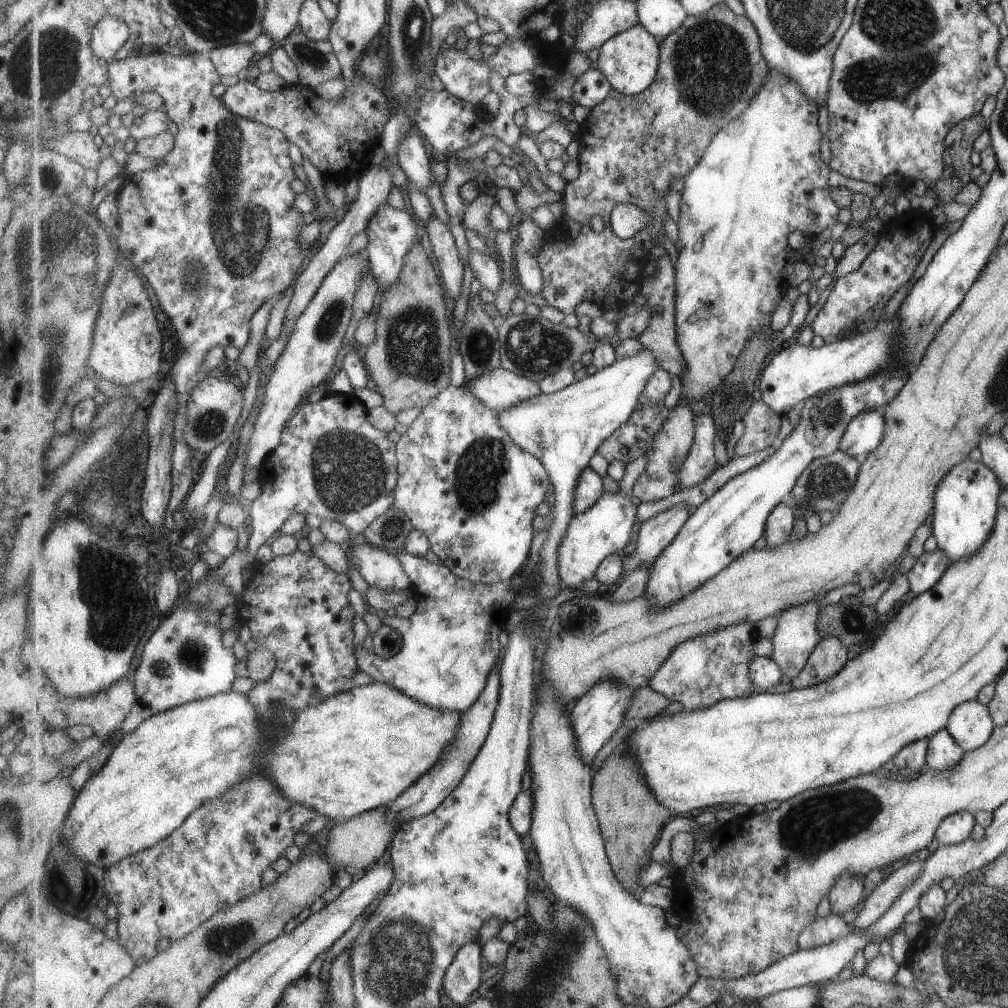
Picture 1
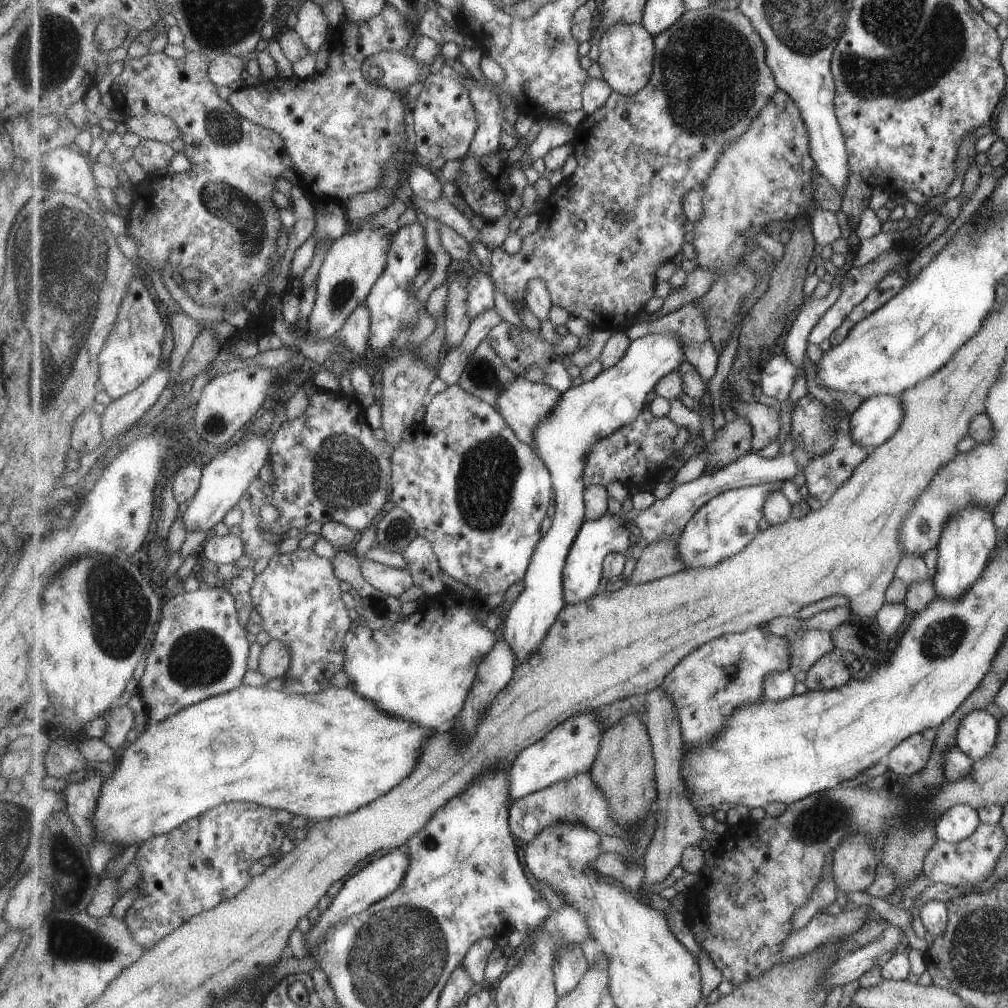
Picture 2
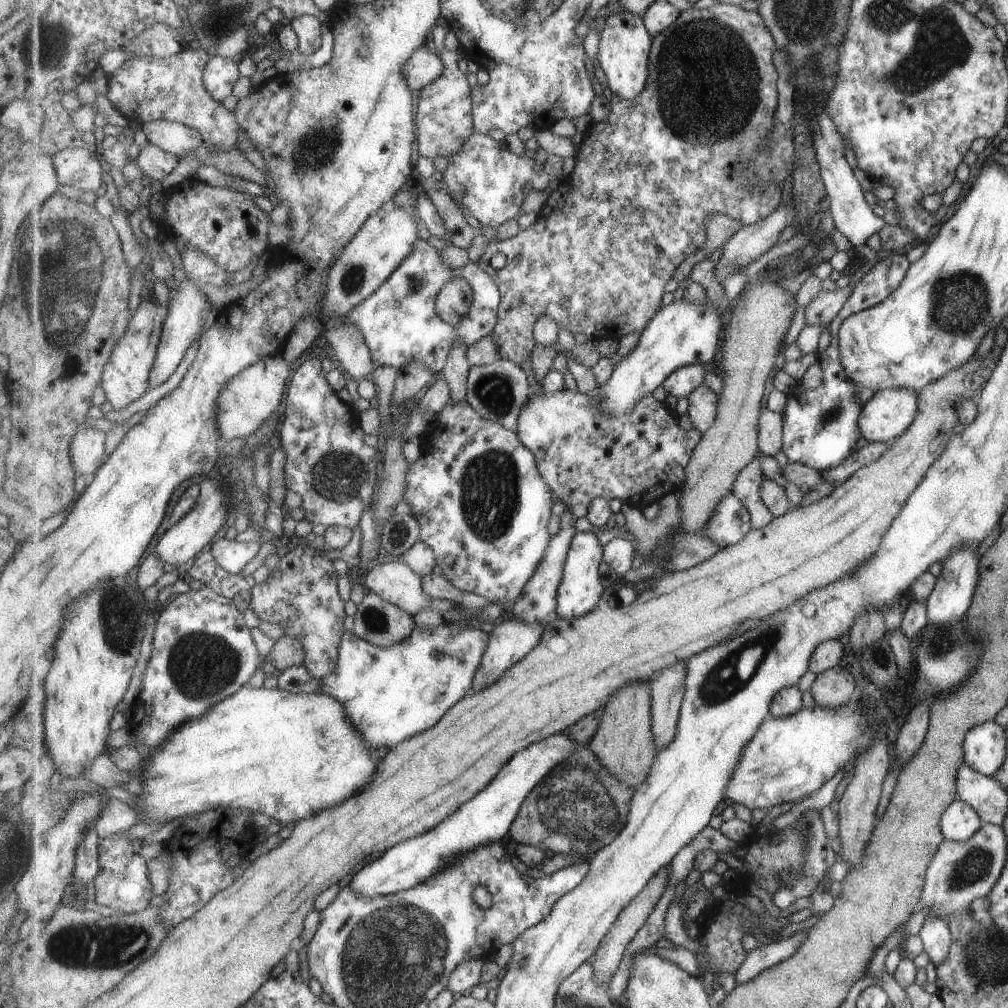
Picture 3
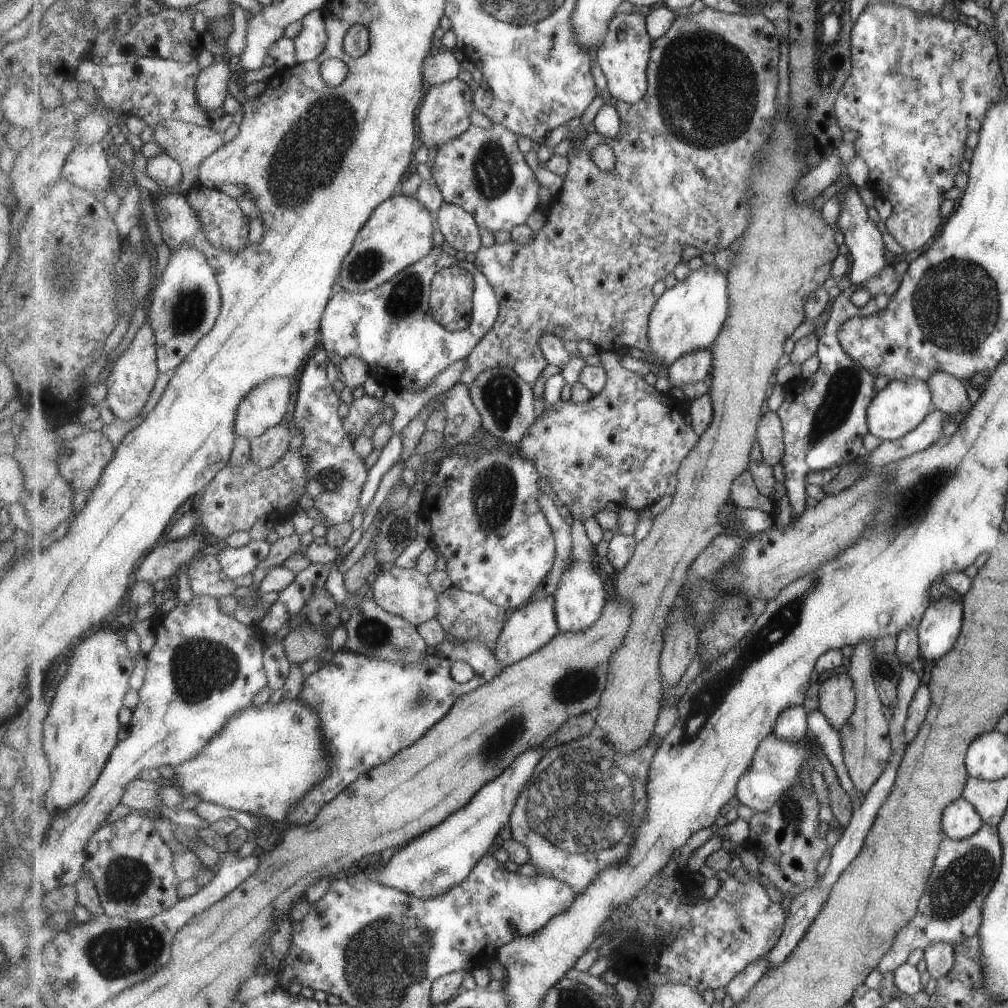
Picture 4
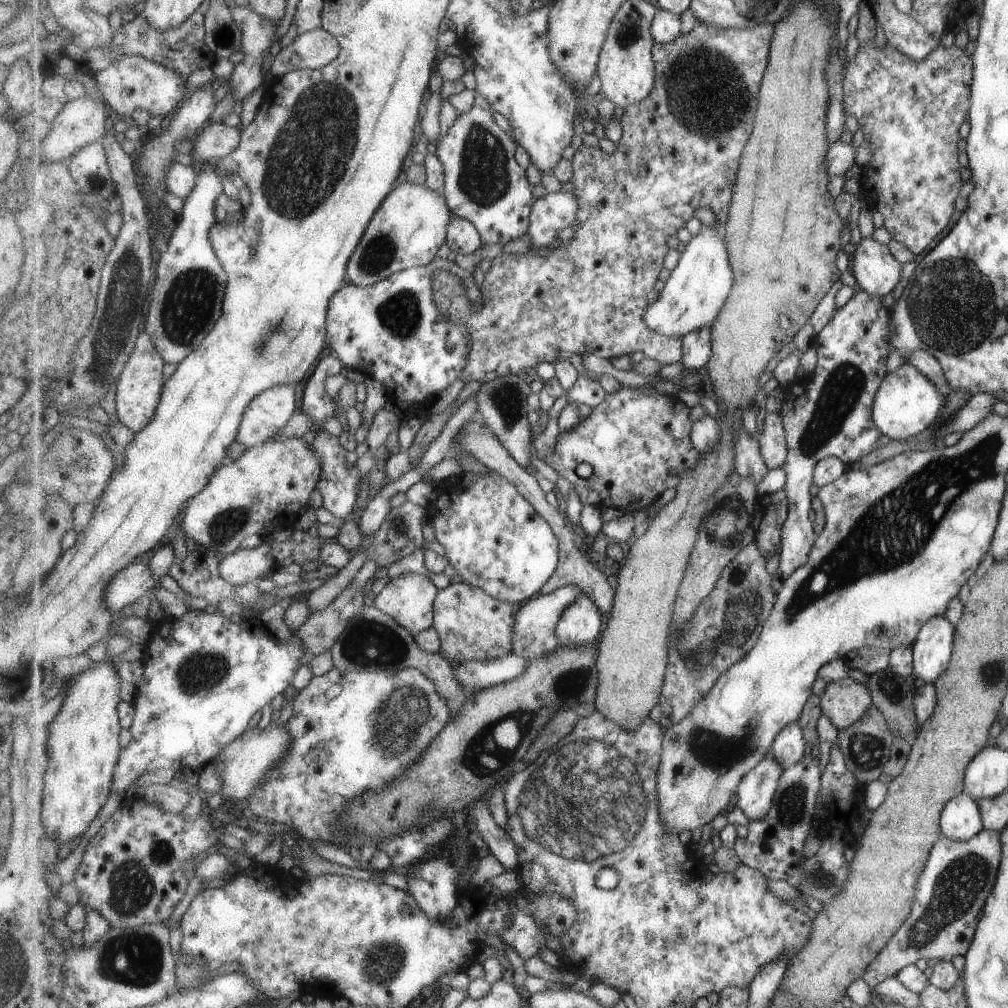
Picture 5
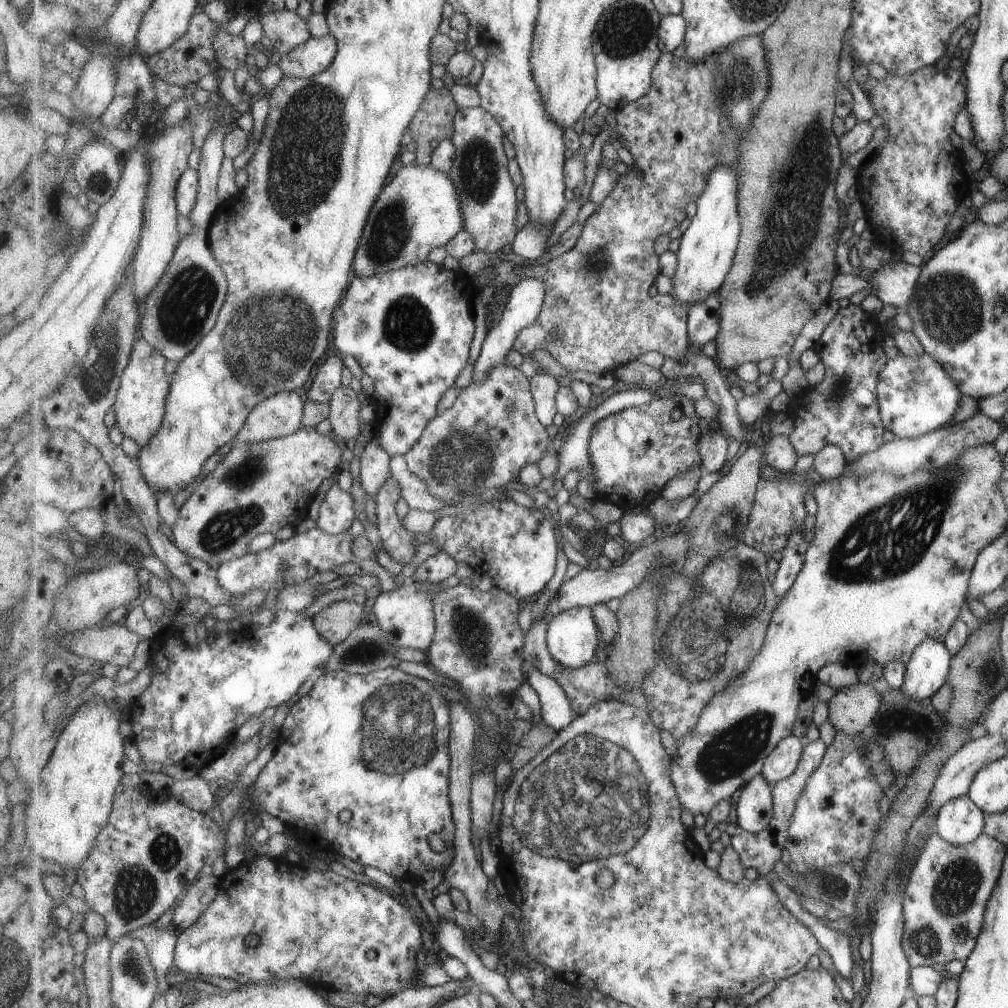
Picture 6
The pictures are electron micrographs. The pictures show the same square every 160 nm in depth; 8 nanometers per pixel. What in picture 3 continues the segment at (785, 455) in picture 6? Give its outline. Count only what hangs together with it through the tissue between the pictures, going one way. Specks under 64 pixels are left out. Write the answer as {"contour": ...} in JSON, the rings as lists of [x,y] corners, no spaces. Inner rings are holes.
{"contour":[[[767,408],[759,416],[759,440],[761,453],[776,457],[784,448],[784,416]]]}

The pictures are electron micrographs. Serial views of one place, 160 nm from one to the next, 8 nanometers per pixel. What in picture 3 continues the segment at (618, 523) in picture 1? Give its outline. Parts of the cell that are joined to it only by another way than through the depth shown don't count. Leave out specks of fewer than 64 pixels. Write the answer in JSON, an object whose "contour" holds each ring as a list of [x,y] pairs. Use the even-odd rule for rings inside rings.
{"contour":[[[577,531],[570,549],[566,571],[558,590],[557,612],[558,618],[574,619],[591,612],[606,591],[601,584],[601,572],[599,572],[599,566],[604,561],[604,544],[601,544],[595,531]]]}

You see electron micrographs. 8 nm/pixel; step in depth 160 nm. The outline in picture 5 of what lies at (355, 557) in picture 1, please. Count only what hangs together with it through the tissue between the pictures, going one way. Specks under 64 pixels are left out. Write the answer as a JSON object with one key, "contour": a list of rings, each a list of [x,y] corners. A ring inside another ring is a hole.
{"contour":[[[403,574],[388,582],[388,585],[375,596],[373,606],[391,616],[399,626],[409,630],[413,636],[417,636],[424,630],[434,627],[434,605],[439,592],[428,576]]]}

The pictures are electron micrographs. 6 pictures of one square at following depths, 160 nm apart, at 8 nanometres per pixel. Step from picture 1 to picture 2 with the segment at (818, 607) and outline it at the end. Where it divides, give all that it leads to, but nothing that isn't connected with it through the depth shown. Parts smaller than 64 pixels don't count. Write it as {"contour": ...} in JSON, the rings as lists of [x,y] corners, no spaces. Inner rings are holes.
{"contour":[[[817,629],[801,630],[787,634],[790,641],[791,668],[805,673],[818,662],[822,656],[835,650],[834,638],[831,632]]]}

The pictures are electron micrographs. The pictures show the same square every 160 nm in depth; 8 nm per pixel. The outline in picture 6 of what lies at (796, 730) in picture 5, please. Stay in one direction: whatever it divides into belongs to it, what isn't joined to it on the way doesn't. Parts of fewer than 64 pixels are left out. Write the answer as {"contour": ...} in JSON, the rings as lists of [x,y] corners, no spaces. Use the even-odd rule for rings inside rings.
{"contour":[[[789,736],[779,742],[774,752],[767,758],[761,776],[773,786],[789,778],[799,767],[804,752],[803,744],[797,736]]]}

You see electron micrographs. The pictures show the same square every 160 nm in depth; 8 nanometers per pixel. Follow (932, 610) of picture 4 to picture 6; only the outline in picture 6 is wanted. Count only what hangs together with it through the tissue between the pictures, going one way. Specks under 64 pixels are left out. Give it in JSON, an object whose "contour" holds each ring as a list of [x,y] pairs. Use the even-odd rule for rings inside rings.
{"contour":[[[925,640],[919,644],[906,664],[906,675],[900,688],[903,696],[927,704],[931,696],[946,683],[950,664],[950,653],[943,641]]]}

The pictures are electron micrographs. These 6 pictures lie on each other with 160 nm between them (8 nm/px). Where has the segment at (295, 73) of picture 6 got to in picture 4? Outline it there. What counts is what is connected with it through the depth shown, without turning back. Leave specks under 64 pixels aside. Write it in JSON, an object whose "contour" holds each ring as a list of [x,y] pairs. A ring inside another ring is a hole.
{"contour":[[[317,9],[305,16],[303,31],[295,38],[297,65],[310,63],[327,50],[329,34],[323,11]]]}

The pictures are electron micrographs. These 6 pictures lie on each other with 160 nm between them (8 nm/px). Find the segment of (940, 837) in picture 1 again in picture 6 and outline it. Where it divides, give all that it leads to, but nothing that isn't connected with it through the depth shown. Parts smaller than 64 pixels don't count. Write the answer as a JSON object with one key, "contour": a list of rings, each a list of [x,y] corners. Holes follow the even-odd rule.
{"contour":[[[966,794],[945,802],[936,816],[935,833],[948,844],[971,843],[982,835],[985,816]]]}

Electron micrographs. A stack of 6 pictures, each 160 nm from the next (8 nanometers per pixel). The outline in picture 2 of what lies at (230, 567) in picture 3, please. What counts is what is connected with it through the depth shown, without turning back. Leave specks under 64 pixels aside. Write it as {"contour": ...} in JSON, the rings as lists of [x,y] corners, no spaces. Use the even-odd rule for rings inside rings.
{"contour":[[[236,530],[223,536],[211,534],[203,547],[205,560],[219,565],[234,563],[244,555],[244,550],[245,543]]]}

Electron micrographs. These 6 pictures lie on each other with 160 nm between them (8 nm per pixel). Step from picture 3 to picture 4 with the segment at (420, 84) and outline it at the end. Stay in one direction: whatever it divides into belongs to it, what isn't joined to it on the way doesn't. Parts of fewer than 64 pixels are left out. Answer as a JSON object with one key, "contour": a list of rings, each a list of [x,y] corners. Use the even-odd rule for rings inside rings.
{"contour":[[[451,50],[427,56],[423,66],[425,84],[433,87],[455,80],[461,72],[460,63],[461,60]]]}

